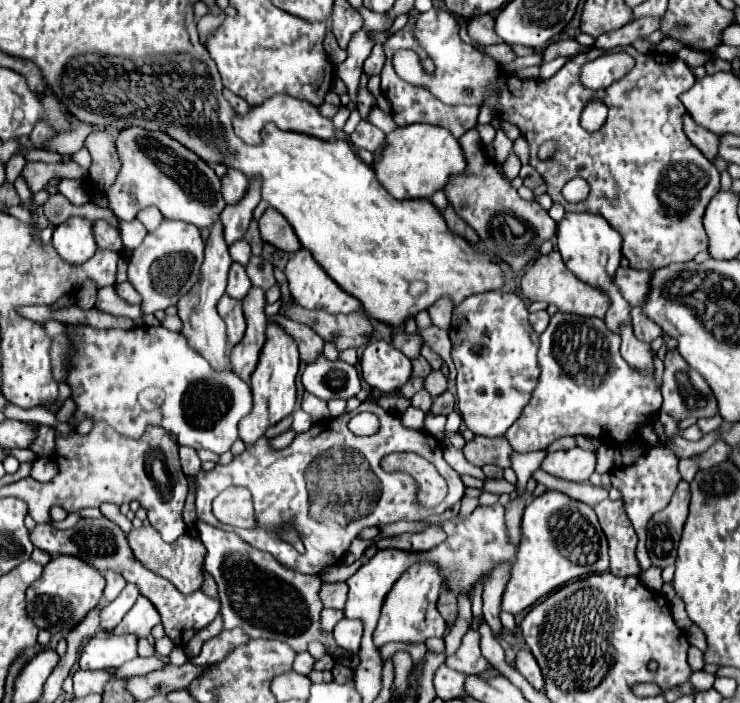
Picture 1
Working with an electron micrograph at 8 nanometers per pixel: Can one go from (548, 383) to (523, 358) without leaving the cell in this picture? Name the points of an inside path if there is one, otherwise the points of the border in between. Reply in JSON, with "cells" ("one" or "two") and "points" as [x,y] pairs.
{"cells":"two","points":[[503,436],[520,418],[522,411],[528,405],[536,390],[541,373],[537,356],[540,346],[539,334]]}

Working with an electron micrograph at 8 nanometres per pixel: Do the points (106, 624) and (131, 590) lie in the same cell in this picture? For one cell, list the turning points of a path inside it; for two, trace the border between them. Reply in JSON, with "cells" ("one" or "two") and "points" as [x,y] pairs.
{"cells":"one","points":[[120,606]]}

